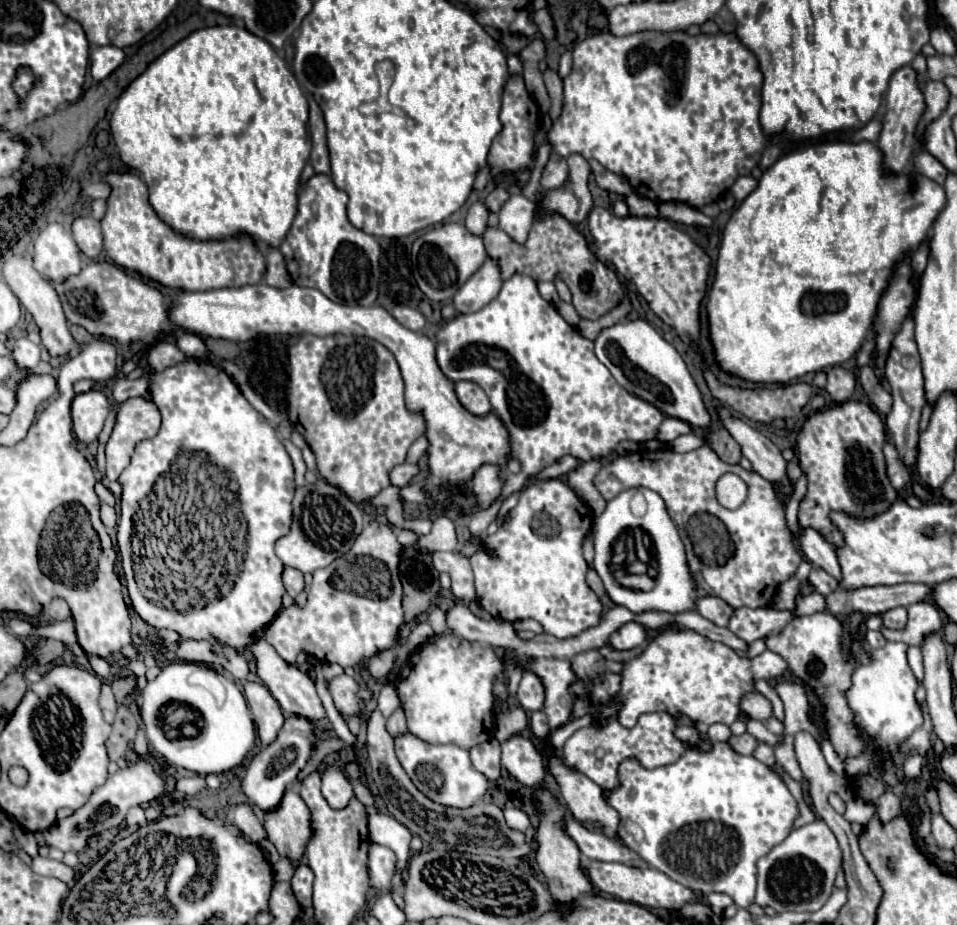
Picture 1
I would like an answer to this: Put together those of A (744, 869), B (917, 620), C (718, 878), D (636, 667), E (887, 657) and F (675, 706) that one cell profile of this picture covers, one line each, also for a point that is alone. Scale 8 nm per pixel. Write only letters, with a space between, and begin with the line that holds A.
A C
B
D F
E

